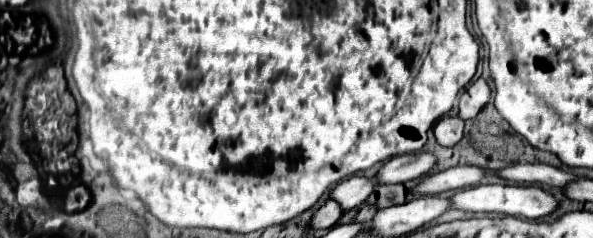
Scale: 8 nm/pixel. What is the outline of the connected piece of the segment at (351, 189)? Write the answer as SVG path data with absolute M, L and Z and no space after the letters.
M376 175L374 177L350 177L338 183L338 187L330 193L330 197L338 201L344 211L350 211L354 207L360 207L374 193L376 185L380 185Z

